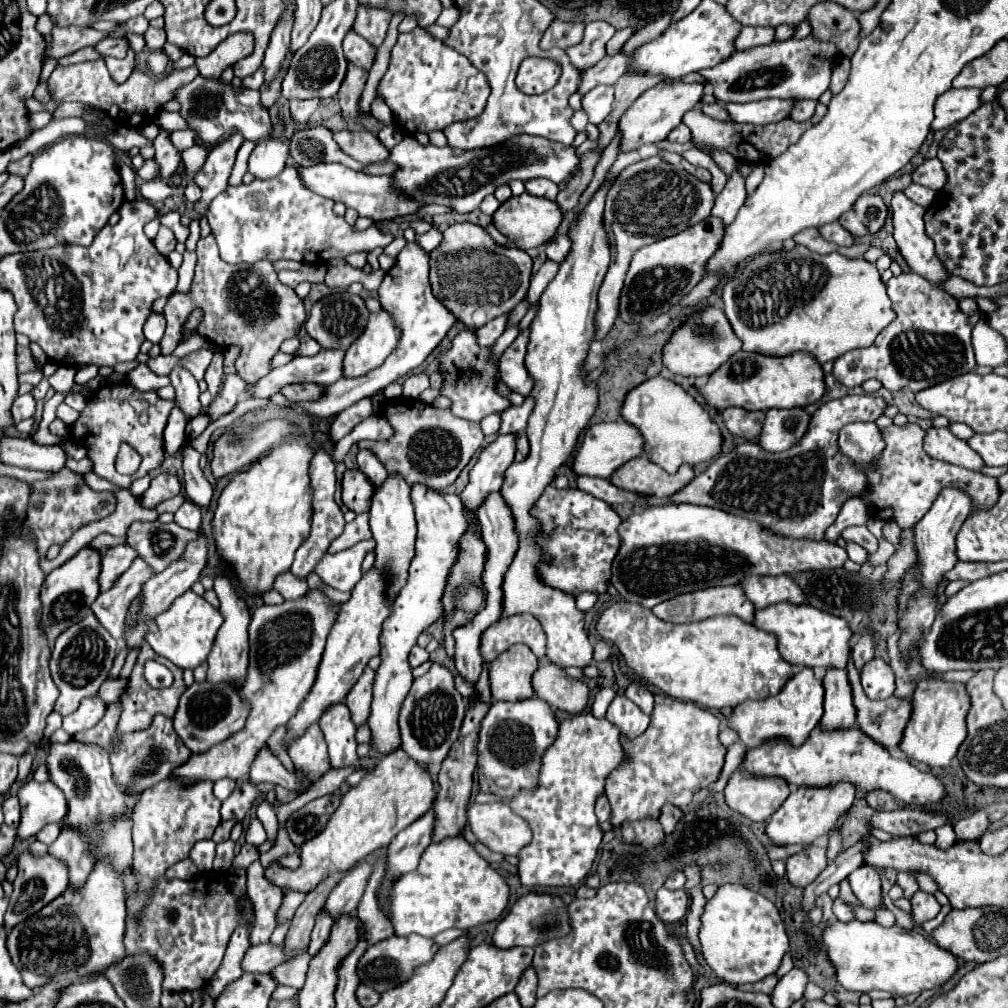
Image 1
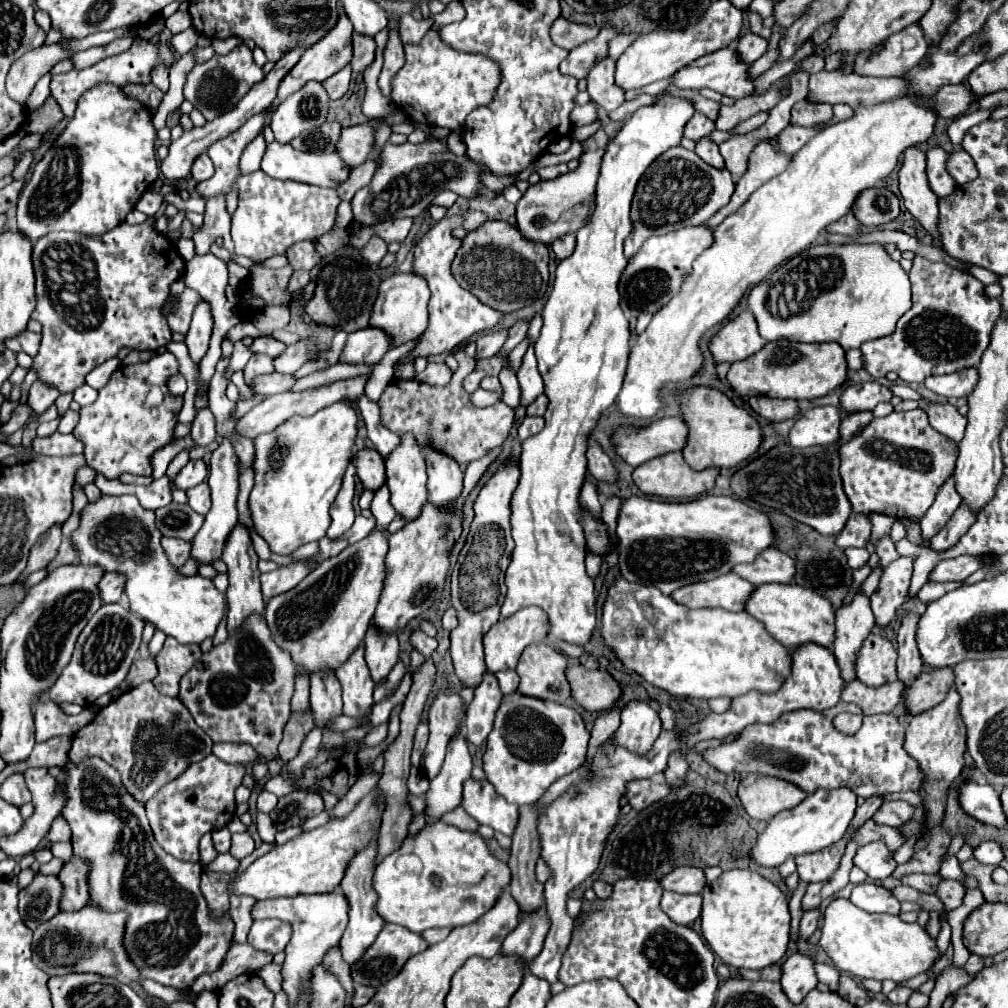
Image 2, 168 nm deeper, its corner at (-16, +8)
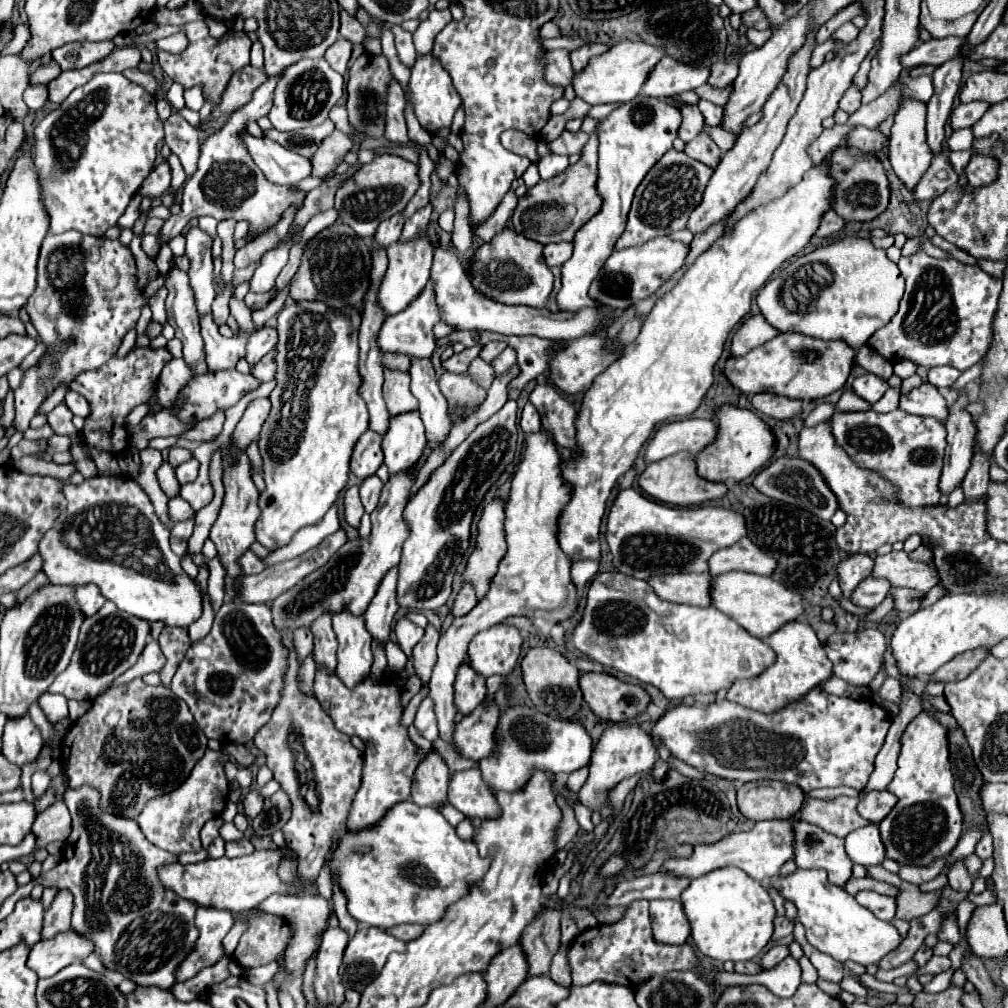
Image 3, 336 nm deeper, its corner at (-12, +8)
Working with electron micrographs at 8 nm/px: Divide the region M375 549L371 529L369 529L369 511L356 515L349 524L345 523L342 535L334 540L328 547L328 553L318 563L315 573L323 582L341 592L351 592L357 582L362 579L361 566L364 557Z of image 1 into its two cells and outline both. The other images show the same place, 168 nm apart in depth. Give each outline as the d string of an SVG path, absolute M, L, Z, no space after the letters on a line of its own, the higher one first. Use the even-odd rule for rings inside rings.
M369 511L356 515L349 524L345 523L344 532L328 547L328 553L334 554L347 550L368 539L372 539L371 529L369 529Z
M373 539L363 540L341 552L327 553L318 563L315 573L323 582L341 592L351 592L362 579L364 557L375 549Z

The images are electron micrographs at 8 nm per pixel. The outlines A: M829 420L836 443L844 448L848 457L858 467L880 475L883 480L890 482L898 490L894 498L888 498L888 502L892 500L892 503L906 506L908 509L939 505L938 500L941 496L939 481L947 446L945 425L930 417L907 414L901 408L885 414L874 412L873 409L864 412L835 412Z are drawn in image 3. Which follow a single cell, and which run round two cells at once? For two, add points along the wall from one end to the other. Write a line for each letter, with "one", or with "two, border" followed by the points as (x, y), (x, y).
A: one

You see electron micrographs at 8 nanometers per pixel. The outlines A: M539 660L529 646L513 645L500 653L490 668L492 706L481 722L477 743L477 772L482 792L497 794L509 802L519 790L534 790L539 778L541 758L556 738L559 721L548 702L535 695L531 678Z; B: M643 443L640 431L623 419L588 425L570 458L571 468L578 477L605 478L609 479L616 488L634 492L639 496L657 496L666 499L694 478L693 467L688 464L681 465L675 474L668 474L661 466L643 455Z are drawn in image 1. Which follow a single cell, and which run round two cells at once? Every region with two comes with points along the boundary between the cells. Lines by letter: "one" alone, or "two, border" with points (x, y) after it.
A: two, border (535, 695), (518, 700), (493, 701)
B: two, border (642, 455), (636, 455), (620, 465), (609, 478)

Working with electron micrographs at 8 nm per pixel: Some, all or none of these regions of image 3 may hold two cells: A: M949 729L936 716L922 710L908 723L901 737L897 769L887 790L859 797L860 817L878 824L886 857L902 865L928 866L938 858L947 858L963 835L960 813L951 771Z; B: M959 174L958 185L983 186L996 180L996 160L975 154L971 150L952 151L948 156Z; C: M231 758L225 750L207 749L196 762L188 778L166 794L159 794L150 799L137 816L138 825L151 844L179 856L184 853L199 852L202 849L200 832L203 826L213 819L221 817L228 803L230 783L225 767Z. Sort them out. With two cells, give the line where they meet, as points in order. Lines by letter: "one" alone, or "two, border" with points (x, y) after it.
A: two, border (887, 788), (897, 797), (897, 801), (878, 824)
B: two, border (972, 152), (962, 170), (967, 184)
C: one

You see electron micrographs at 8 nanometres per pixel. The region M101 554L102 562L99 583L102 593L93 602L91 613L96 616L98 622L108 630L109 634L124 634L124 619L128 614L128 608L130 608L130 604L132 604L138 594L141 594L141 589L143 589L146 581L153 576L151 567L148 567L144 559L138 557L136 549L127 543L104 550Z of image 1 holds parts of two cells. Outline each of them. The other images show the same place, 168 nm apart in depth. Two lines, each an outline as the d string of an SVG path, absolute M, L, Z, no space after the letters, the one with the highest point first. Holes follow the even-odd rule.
M127 543L120 544L109 550L101 552L102 562L99 574L99 583L101 592L111 589L116 579L128 570L132 562L138 558L138 553L133 546Z
M136 558L128 570L117 578L111 589L103 591L93 602L91 613L109 634L124 634L124 619L132 601L141 594L141 589L153 576L151 567L144 559Z

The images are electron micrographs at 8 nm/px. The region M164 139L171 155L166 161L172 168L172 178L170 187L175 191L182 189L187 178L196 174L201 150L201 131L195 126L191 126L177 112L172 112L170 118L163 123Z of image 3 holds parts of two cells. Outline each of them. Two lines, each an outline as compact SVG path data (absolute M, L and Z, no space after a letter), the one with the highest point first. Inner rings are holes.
M177 112L163 123L164 139L171 152L178 156L187 178L196 174L201 150L201 131L191 126Z
M173 152L166 159L168 164L170 164L170 168L172 168L172 178L170 180L170 187L175 191L175 188L178 187L178 190L182 189L183 184L185 184L187 177L184 172L184 167L180 162L178 156L176 156Z

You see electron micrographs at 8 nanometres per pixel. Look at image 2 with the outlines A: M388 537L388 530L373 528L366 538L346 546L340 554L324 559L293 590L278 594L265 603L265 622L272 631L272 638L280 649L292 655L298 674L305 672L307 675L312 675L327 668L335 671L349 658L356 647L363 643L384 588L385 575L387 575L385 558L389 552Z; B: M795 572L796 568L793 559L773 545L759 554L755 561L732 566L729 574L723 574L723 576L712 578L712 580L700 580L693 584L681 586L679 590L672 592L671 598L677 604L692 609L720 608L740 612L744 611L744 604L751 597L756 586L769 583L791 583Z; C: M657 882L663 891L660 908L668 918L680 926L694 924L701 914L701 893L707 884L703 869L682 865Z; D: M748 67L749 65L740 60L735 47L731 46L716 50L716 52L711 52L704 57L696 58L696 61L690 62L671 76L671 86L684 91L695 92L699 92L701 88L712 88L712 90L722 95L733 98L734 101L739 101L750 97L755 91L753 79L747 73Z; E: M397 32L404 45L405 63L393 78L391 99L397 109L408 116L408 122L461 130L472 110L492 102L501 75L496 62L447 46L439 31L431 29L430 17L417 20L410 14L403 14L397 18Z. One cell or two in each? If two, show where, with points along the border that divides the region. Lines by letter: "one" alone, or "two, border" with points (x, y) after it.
A: one
B: two, border (730, 571), (743, 577), (754, 587)
C: two, border (663, 891), (682, 893), (700, 894)
D: one
E: two, border (431, 29), (417, 43), (404, 45)

